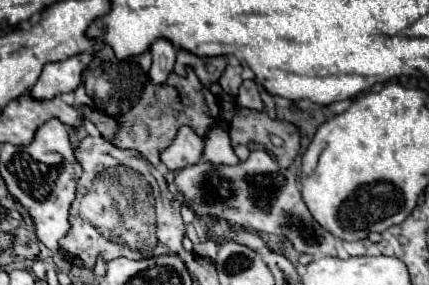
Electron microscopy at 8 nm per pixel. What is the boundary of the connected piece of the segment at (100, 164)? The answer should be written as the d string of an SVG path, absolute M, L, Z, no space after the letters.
M87 136L77 148L75 148L75 156L79 160L79 164L83 166L83 174L77 182L77 198L81 198L83 194L89 192L89 188L93 186L93 180L109 166L117 166L123 158L135 156L135 152L131 150L119 150L115 148L109 140L105 140L103 136Z

